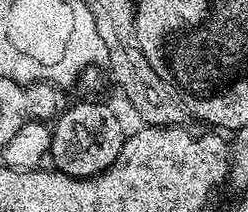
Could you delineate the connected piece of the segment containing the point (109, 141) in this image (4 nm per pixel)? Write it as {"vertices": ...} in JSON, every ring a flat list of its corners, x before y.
{"vertices":[[82,101,79,105,71,104,62,110,52,125,52,143,49,160,53,168,60,173,73,177,94,177,110,169,120,155,124,132,118,117,106,105,98,101]]}

